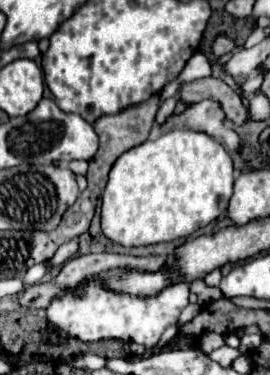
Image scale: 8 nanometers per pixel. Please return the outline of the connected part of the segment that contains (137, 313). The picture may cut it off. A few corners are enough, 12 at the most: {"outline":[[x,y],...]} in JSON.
{"outline":[[89,282],[45,310],[83,342],[155,346],[177,326],[189,284],[139,300]]}

